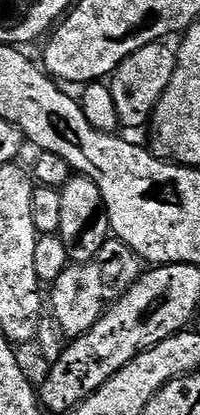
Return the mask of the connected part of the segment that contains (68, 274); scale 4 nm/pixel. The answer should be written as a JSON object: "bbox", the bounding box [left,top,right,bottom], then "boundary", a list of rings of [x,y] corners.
{"bbox":[49,238,145,337],"boundary":[[[108,238],[95,259],[88,263],[75,263],[63,271],[53,284],[55,292],[49,295],[49,307],[55,310],[55,319],[67,337],[84,335],[100,319],[104,310],[115,303],[139,280],[145,270],[139,256],[121,240]]]}

